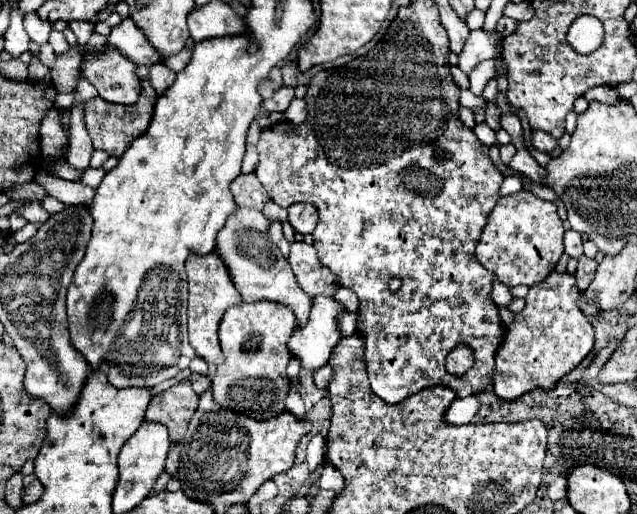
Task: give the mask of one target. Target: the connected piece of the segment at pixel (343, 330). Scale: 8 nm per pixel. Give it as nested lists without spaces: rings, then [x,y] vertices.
[[[341,310],[337,316],[337,324],[339,324],[339,334],[345,336],[353,336],[355,334],[355,314],[349,310]]]

